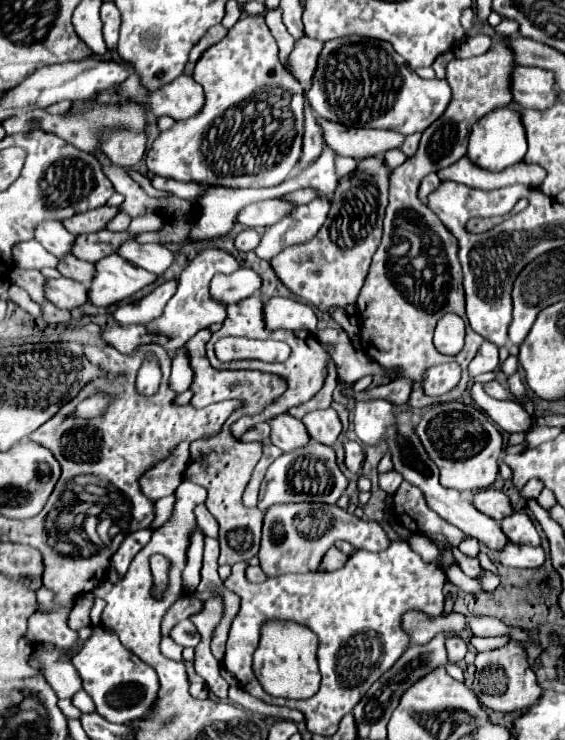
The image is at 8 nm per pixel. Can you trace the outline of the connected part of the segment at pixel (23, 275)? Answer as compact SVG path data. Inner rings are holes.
M13 268L9 272L9 282L23 288L31 300L35 302L43 302L43 274L39 270L19 270L19 268Z

